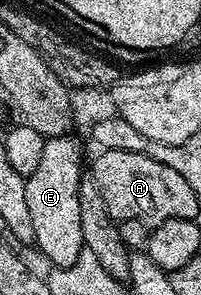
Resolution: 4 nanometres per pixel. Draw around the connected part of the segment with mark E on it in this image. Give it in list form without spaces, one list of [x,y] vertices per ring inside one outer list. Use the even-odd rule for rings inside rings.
[[[73,136],[47,137],[44,152],[36,171],[26,178],[24,196],[28,199],[28,211],[32,214],[33,244],[51,262],[55,269],[72,267],[80,259],[82,232],[80,231],[80,195],[79,183],[80,149]]]

